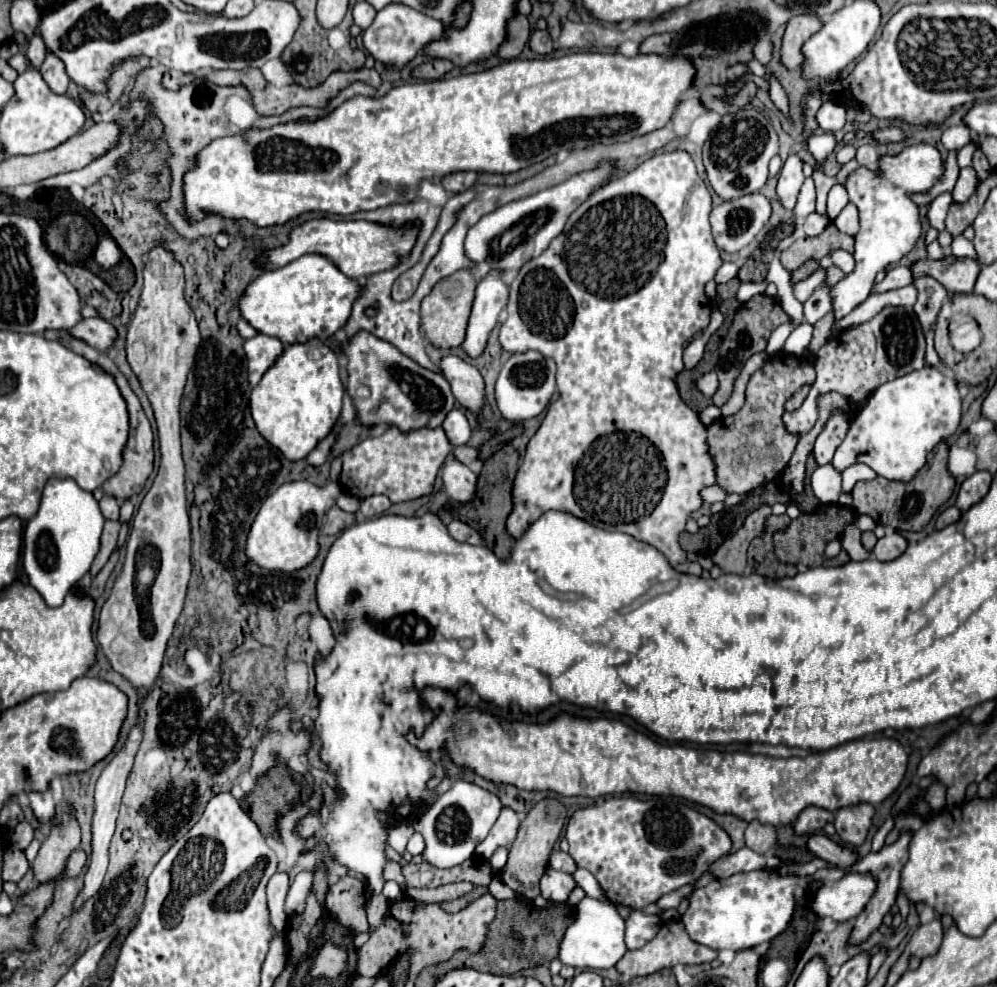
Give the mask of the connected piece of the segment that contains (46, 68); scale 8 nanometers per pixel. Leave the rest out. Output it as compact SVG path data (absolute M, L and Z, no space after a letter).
M47 54L43 66L41 66L41 76L47 82L47 86L55 92L55 94L65 94L67 86L69 86L69 76L65 74L65 66L59 58L53 58L53 54Z

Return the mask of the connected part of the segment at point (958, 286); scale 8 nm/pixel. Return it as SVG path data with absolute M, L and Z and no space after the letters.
M951 254L945 256L943 260L923 258L923 260L917 260L915 264L911 264L913 280L917 280L921 276L931 276L939 284L943 284L945 290L965 292L965 294L973 292L973 286L975 286L979 272L981 272L979 260L955 258Z

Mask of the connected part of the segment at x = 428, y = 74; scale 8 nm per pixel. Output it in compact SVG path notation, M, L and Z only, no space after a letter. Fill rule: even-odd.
M435 60L433 62L427 62L427 64L421 64L413 70L413 76L415 78L421 78L421 80L439 80L443 78L445 74L449 74L453 70L453 62L451 60Z

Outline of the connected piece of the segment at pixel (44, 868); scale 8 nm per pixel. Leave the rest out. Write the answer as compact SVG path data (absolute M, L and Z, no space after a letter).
M69 812L67 824L51 826L51 834L43 840L33 862L37 882L49 882L65 872L67 856L79 846L79 822Z

